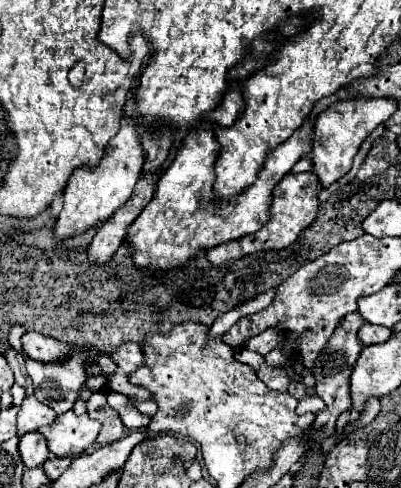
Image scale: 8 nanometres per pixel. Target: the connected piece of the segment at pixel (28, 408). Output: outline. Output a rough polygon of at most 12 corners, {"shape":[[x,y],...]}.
{"shape":[[26,395],[18,411],[18,433],[54,423],[56,413]]}

